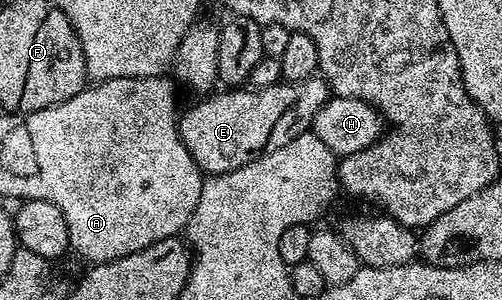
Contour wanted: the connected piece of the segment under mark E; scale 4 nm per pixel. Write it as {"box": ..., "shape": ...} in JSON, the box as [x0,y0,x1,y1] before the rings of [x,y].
{"box":[178,74,332,176],"shape":[[[318,74],[306,80],[279,82],[267,88],[238,86],[233,90],[222,91],[226,92],[215,91],[213,94],[195,99],[198,101],[178,117],[178,137],[184,142],[184,146],[188,146],[188,154],[192,154],[192,158],[203,173],[211,176],[240,170],[240,166],[248,166],[248,162],[256,162],[256,158],[264,154],[272,154],[272,150],[280,150],[280,146],[288,146],[292,138],[311,131],[320,106],[324,106],[332,95],[329,84]]]}

